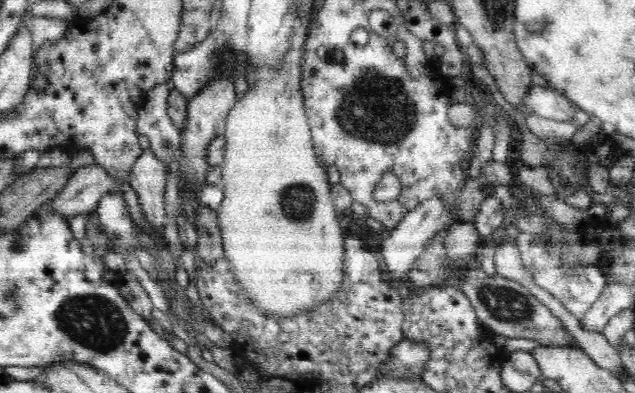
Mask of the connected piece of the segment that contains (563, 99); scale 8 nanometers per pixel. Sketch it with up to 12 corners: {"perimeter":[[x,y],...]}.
{"perimeter":[[530,84],[524,110],[572,122],[576,109],[552,87]]}

